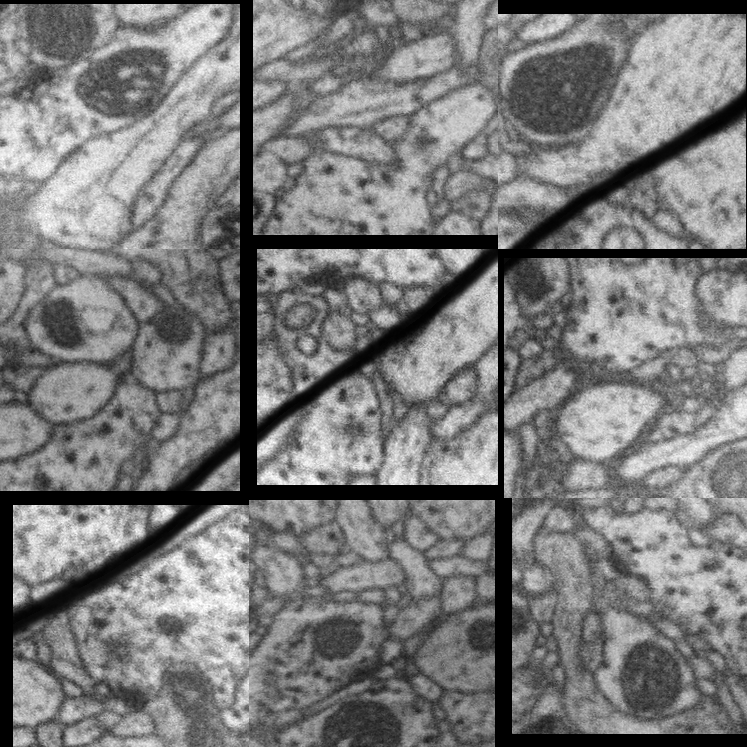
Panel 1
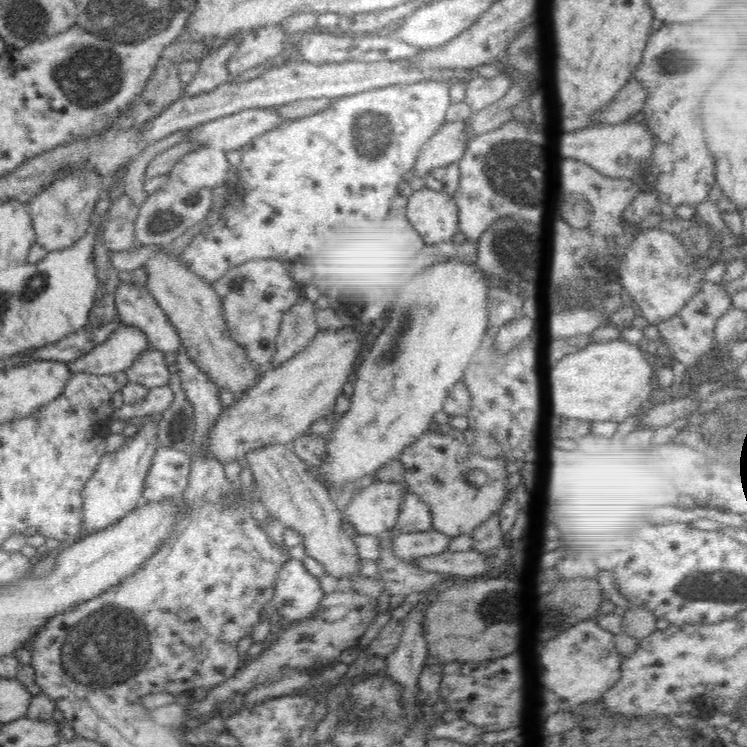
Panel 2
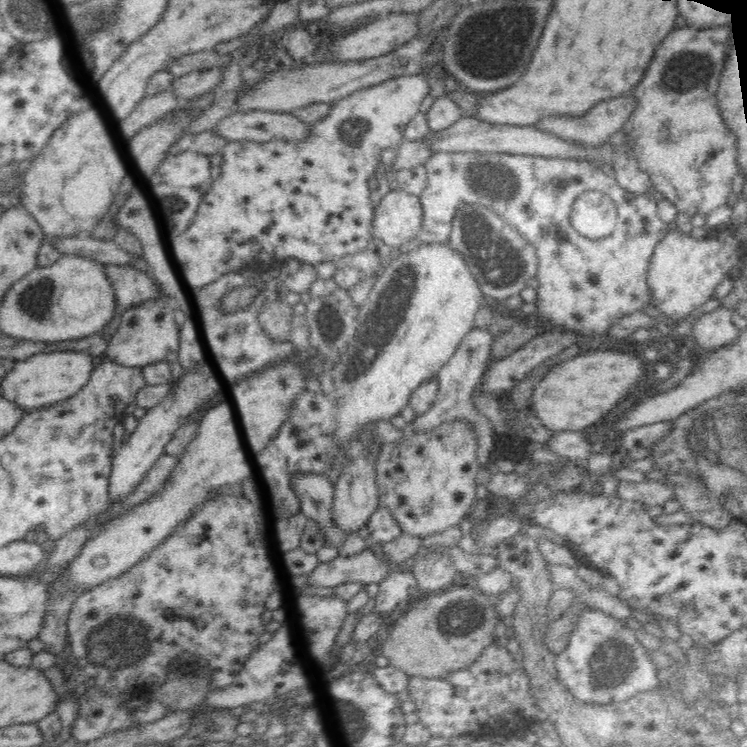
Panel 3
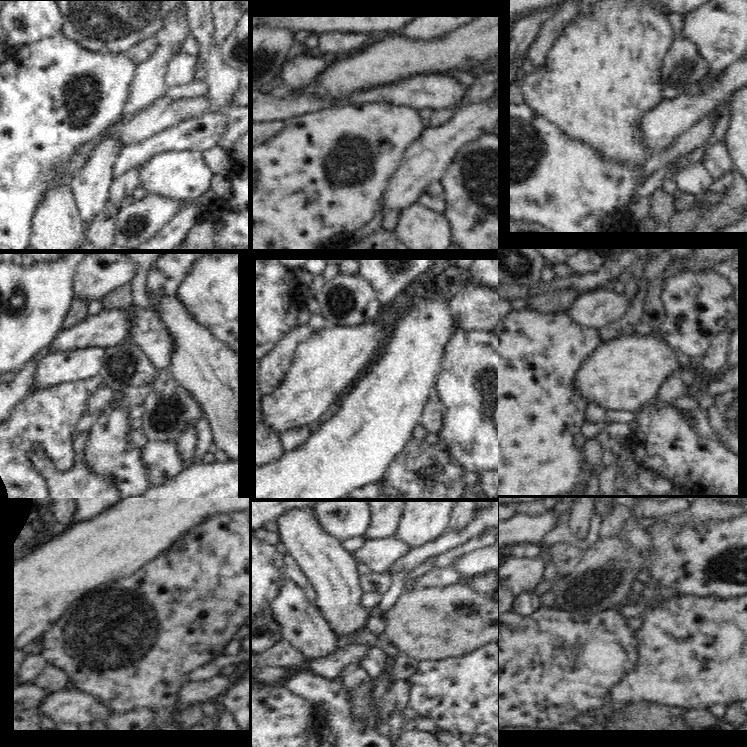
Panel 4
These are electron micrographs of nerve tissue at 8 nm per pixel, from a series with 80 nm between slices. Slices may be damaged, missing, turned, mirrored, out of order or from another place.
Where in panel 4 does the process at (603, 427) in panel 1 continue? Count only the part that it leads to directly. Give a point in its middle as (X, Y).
(623, 374)

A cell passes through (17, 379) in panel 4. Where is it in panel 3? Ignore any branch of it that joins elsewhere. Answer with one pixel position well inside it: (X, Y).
(48, 377)

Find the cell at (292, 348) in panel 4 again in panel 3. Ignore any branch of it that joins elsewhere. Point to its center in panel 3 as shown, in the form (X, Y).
(276, 315)

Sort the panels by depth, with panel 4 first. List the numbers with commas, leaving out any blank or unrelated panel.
4, 2, 3, 1

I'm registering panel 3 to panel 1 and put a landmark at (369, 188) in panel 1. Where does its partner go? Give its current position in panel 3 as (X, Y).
(304, 173)

